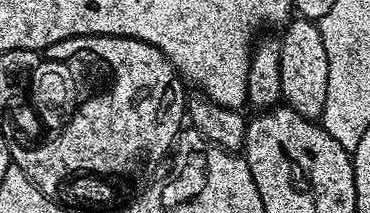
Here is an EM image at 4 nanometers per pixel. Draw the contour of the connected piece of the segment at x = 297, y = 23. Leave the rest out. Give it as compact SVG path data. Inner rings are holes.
M293 18L284 25L285 36L280 37L279 80L281 100L303 118L317 122L327 103L327 49L323 46L323 34L316 23L304 18Z

